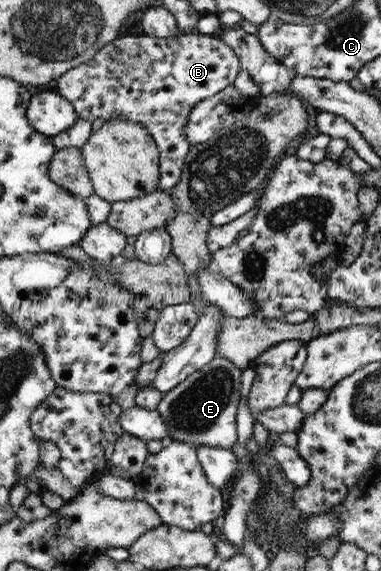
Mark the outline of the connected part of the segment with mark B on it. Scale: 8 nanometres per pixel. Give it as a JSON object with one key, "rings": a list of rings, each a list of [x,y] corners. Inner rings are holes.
{"rings":[[[128,32],[109,41],[89,61],[60,76],[54,89],[72,102],[78,118],[92,122],[96,118],[102,118],[106,122],[118,118],[128,122],[140,122],[142,127],[150,132],[158,146],[160,159],[158,190],[167,191],[178,184],[182,176],[184,158],[194,146],[186,141],[182,131],[192,106],[232,85],[240,70],[240,61],[234,51],[215,35],[194,32],[159,38]]]}

